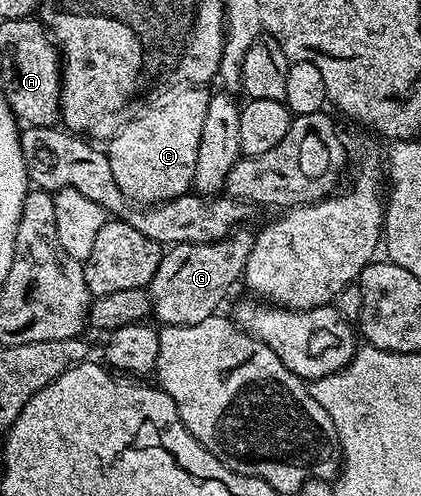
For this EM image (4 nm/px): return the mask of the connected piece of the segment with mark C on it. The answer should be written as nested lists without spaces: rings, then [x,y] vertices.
[[[183,88],[173,99],[163,100],[157,107],[145,110],[134,120],[128,122],[119,131],[117,137],[110,138],[108,156],[112,167],[112,175],[115,177],[120,191],[127,199],[142,207],[158,205],[162,201],[171,201],[181,197],[193,186],[196,155],[200,147],[200,131],[204,131],[204,115],[208,112],[209,102],[210,93],[205,88]]]

